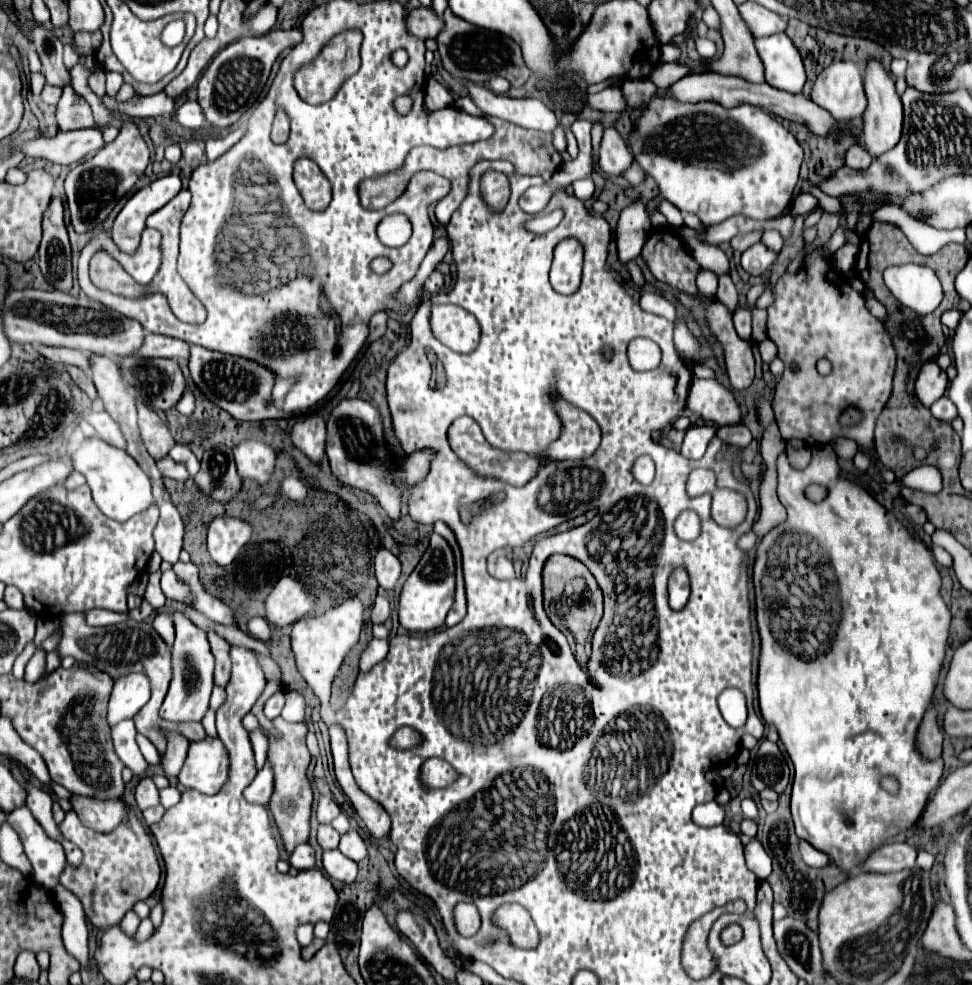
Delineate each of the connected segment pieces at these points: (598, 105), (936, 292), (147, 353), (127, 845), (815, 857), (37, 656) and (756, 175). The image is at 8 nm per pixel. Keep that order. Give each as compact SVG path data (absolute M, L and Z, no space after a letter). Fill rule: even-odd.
M612 87L588 97L588 103L592 109L600 109L600 111L624 111L626 109L626 97L622 89L612 89Z
M914 263L888 267L884 271L884 281L888 289L894 293L894 297L904 305L916 305L920 299L926 303L930 301L930 313L932 313L942 301L940 281L930 267L914 265Z
M148 333L144 337L142 347L134 353L138 357L144 359L152 359L152 357L166 357L166 359L188 359L188 343L174 339L174 337L166 337L166 335L154 335Z
M68 811L66 819L58 825L58 829L60 835L72 841L84 855L78 867L66 863L60 875L60 885L70 889L82 901L84 913L94 927L102 929L118 925L118 921L124 917L126 911L134 907L134 903L148 899L156 891L161 867L153 840L142 827L142 823L136 819L136 815L128 817L112 833L98 833L90 827L84 827L74 811Z
M800 841L800 855L808 867L826 867L830 861L828 855L824 855L822 851L816 851L810 843L804 843L804 841Z
M42 649L36 651L36 653L32 655L32 659L30 659L28 665L26 665L26 675L24 675L26 683L36 683L36 681L42 677L42 673L44 673L44 665L46 665L44 657L46 657L46 653L44 653Z
M668 89L658 91L652 101L640 109L640 117L636 125L632 125L626 141L634 161L658 183L660 195L676 205L684 215L698 215L704 225L718 225L738 213L758 221L782 215L794 195L802 163L802 147L772 113L754 105L726 109L716 101L680 103Z

